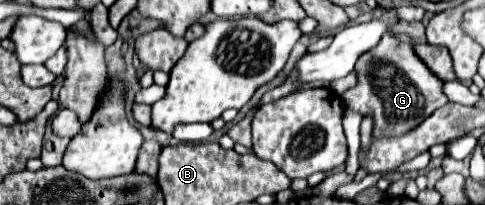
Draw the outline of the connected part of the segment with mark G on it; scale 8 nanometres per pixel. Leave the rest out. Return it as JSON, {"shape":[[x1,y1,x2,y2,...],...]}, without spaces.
{"shape":[[392,33,384,35,374,49,358,59,356,73,358,85,354,89,348,89,342,95,342,101,346,109,358,111,362,115,374,115,376,137,402,135,422,123,432,111,448,103,448,97,442,91,444,81,436,79,436,75,432,75,432,71,424,67,424,61,418,59,410,43]]}

